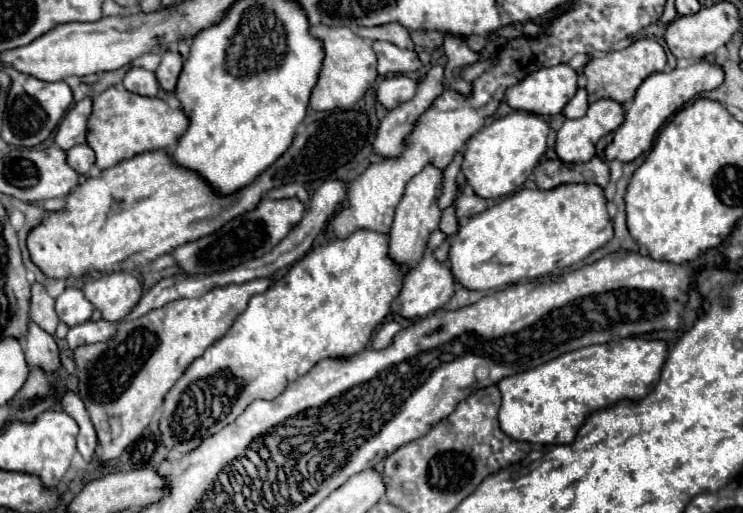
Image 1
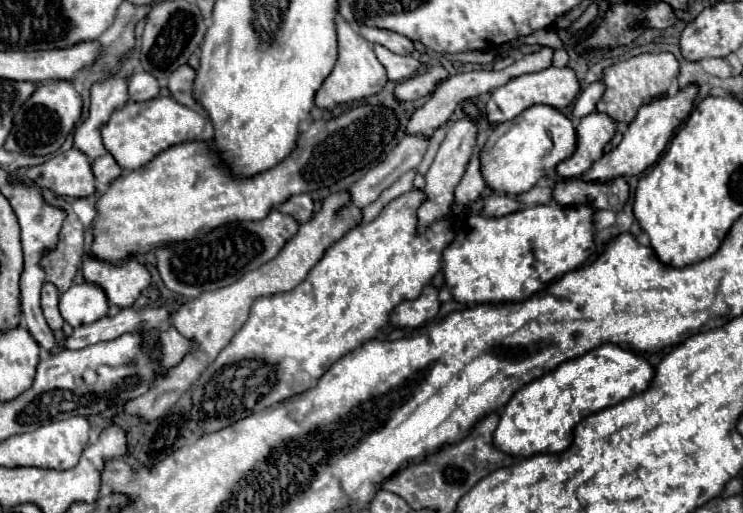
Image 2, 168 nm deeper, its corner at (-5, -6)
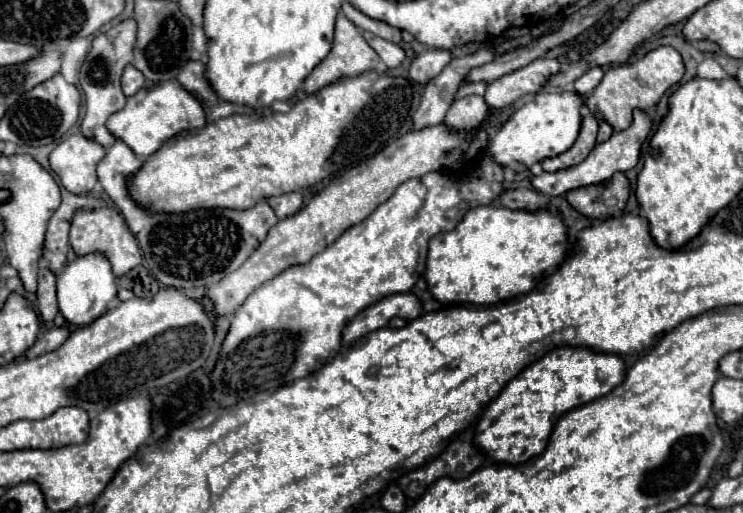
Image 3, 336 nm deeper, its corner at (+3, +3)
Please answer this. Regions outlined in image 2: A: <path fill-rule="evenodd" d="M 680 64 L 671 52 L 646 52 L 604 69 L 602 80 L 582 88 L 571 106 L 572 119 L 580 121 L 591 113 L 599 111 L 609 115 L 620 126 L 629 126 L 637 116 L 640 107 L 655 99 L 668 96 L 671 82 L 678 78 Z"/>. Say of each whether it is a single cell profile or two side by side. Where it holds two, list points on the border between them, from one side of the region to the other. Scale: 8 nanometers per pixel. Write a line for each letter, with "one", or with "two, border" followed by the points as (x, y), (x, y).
A: two, border (602, 80), (605, 88), (596, 102), (596, 110)

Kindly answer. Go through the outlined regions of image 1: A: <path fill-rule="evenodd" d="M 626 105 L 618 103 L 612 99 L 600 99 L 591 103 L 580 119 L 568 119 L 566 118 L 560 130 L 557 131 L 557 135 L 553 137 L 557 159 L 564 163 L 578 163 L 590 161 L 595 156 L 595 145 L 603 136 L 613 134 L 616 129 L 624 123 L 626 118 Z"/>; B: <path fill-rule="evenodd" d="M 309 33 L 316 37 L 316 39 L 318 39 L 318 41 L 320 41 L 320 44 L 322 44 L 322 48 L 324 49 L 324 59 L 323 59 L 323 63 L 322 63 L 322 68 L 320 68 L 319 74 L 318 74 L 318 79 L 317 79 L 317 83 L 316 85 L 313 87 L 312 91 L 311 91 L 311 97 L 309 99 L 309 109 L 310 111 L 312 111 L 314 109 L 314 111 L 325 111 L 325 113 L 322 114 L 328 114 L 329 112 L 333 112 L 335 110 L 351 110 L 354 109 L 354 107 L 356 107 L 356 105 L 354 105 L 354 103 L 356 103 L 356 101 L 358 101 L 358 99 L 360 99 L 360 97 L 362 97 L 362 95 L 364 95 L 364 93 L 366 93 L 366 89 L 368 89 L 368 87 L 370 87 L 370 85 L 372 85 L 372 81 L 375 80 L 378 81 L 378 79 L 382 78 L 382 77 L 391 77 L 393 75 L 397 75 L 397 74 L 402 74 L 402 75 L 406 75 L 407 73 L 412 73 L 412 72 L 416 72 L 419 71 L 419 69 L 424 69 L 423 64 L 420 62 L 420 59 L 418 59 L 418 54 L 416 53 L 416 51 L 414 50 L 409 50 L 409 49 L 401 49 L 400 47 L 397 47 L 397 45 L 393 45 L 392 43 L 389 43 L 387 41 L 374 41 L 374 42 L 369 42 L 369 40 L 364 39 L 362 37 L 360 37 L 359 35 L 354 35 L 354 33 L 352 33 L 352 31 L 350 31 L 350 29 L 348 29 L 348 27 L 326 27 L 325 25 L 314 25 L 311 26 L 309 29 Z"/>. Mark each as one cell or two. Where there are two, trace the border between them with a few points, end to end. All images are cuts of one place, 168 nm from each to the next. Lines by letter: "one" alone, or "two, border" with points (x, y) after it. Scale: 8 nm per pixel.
A: one
B: two, border (372, 43), (371, 49), (376, 55), (376, 71), (380, 77)

